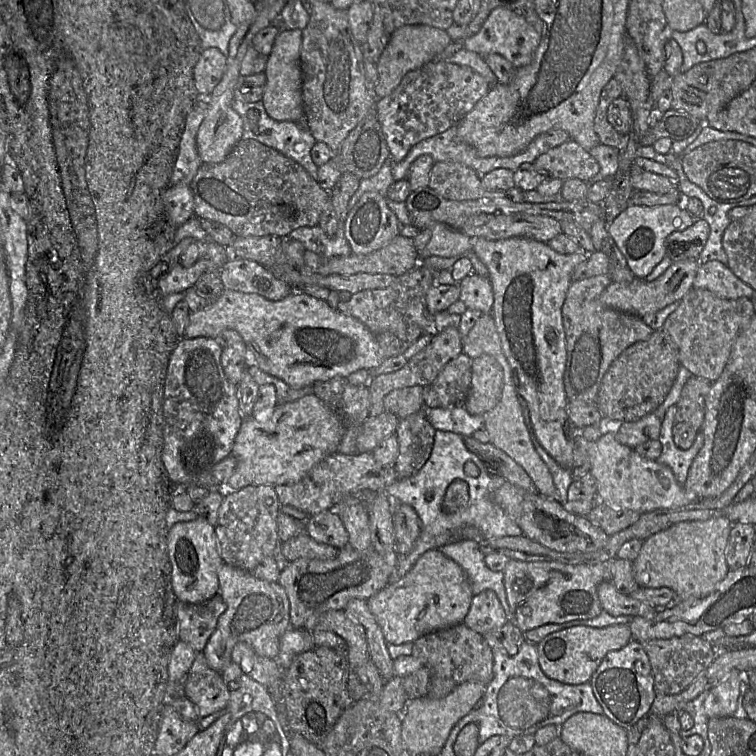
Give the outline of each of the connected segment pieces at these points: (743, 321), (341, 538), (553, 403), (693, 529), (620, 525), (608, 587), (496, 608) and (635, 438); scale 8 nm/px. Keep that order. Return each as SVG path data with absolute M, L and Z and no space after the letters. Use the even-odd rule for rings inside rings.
M691 287L678 302L677 308L666 318L662 330L675 344L680 365L689 370L693 376L702 377L713 383L723 372L735 339L753 315L755 315L753 304L747 297L723 299L709 290Z
M330 510L313 515L304 523L305 532L318 543L337 549L341 549L348 543L349 536L342 520Z
M482 237L471 238L471 250L477 255L479 260L487 267L489 272L489 280L493 290L493 306L492 316L496 325L497 332L500 337L503 353L511 367L513 382L517 391L517 394L527 403L529 410L530 420L535 437L541 447L562 467L571 469L574 462L575 442L573 440L574 428L571 426L568 419L568 401L564 389L564 370L567 359L566 344L565 344L565 332L562 319L562 306L565 301L567 290L572 282L572 274L574 269L587 258L587 253L584 251L578 251L572 254L560 254L554 251L545 242L540 242L533 239L523 237L512 237L502 240L488 240Z
M716 514L705 521L680 522L651 536L643 542L642 550L633 562L633 574L638 586L669 588L675 592L676 601L707 597L729 573L725 550L732 525L724 514Z
M597 500L586 516L593 526L603 530L609 537L629 528L639 517L640 514L637 512L615 511Z
M604 581L598 585L598 597L602 609L612 615L652 618L657 608L630 596L620 593L611 581Z
M492 590L473 596L463 624L478 634L497 630L508 622L505 611Z
M654 412L633 421L617 425L616 440L625 446L635 449L649 440L658 440L660 436L661 420Z

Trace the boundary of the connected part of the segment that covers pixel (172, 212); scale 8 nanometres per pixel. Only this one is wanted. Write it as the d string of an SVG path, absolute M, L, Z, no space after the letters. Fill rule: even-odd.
M188 184L170 185L163 194L162 202L167 219L175 227L194 216L193 194Z

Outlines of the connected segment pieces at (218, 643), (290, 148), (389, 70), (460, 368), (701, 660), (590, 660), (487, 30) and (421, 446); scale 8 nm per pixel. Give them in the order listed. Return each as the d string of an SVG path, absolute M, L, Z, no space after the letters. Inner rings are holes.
M222 563L218 569L217 576L219 583L218 594L222 596L227 608L218 618L216 628L203 650L209 667L222 673L230 665L233 648L239 642L245 642L250 645L259 656L275 659L279 653L280 638L291 627L289 601L284 589L277 582L260 580L253 573L240 570L226 563Z
M234 99L232 101L232 107L242 118L243 138L254 139L271 148L274 148L283 155L296 161L314 180L317 180L318 167L311 157L311 149L317 141L308 128L303 128L298 125L298 123L292 121L274 120L268 115L262 100L249 103ZM250 109L257 109L260 112L260 118L257 123L249 121L248 112Z
M404 25L390 36L377 63L377 80L373 89L374 97L379 99L392 92L402 78L411 70L434 61L453 41L445 30L429 25Z
M461 353L450 360L432 383L440 408L463 405L471 384L472 359Z
M686 634L670 639L653 639L644 645L649 657L656 694L676 695L685 690L714 661L718 650L700 636Z
M616 624L604 628L577 626L547 635L536 644L538 661L543 673L550 679L564 684L588 683L603 658L611 651L626 646L632 640L628 624Z
M498 7L491 11L476 34L464 40L463 47L481 56L499 54L515 68L519 68L532 62L541 37L542 35L537 33L522 16L507 8Z
M423 410L399 419L394 433L398 455L393 466L398 480L415 475L424 466L431 455L435 433Z

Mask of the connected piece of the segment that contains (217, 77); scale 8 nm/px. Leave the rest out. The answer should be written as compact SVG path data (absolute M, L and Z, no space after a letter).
M217 48L202 50L194 68L194 83L202 95L210 95L222 79L226 57Z

